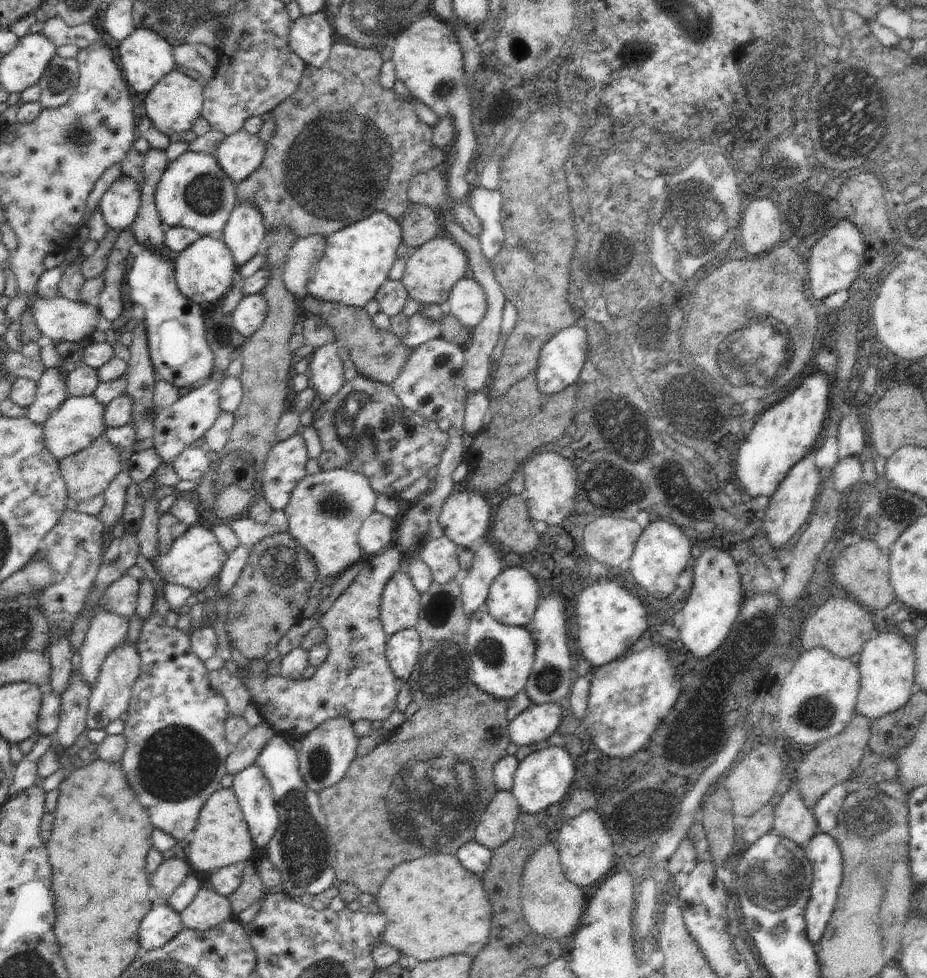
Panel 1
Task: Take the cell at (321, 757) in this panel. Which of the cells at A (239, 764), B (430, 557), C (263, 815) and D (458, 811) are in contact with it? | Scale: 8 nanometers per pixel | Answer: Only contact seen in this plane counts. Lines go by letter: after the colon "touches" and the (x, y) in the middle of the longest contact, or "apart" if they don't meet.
A: apart
B: apart
C: apart
D: touches (341, 778)

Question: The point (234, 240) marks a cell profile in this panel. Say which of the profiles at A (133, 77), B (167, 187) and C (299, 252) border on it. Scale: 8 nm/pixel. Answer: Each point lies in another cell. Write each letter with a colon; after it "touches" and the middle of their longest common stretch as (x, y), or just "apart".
A: apart
B: touches (228, 217)
C: apart

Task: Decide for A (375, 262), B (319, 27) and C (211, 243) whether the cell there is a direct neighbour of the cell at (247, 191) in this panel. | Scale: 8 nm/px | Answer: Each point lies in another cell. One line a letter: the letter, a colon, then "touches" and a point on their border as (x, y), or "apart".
A: touches (363, 219)
B: touches (325, 62)
C: apart

